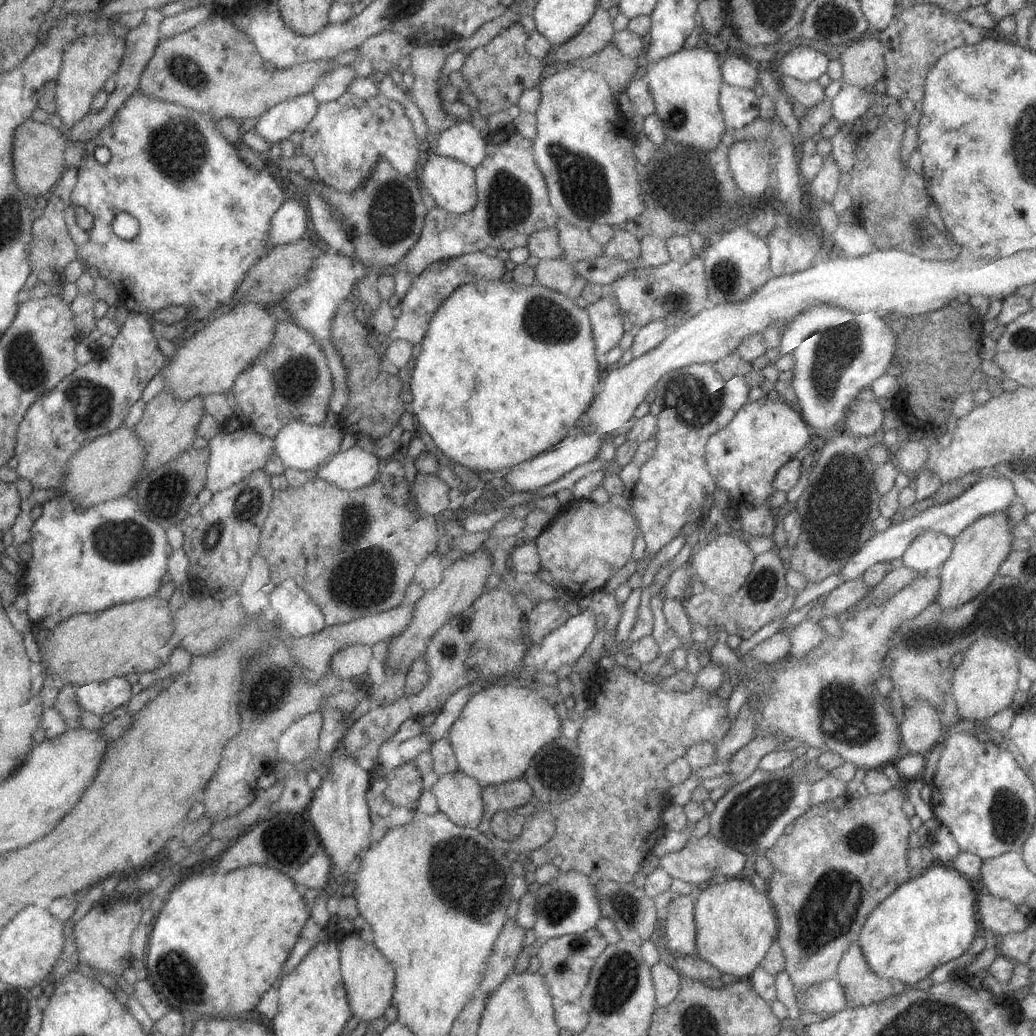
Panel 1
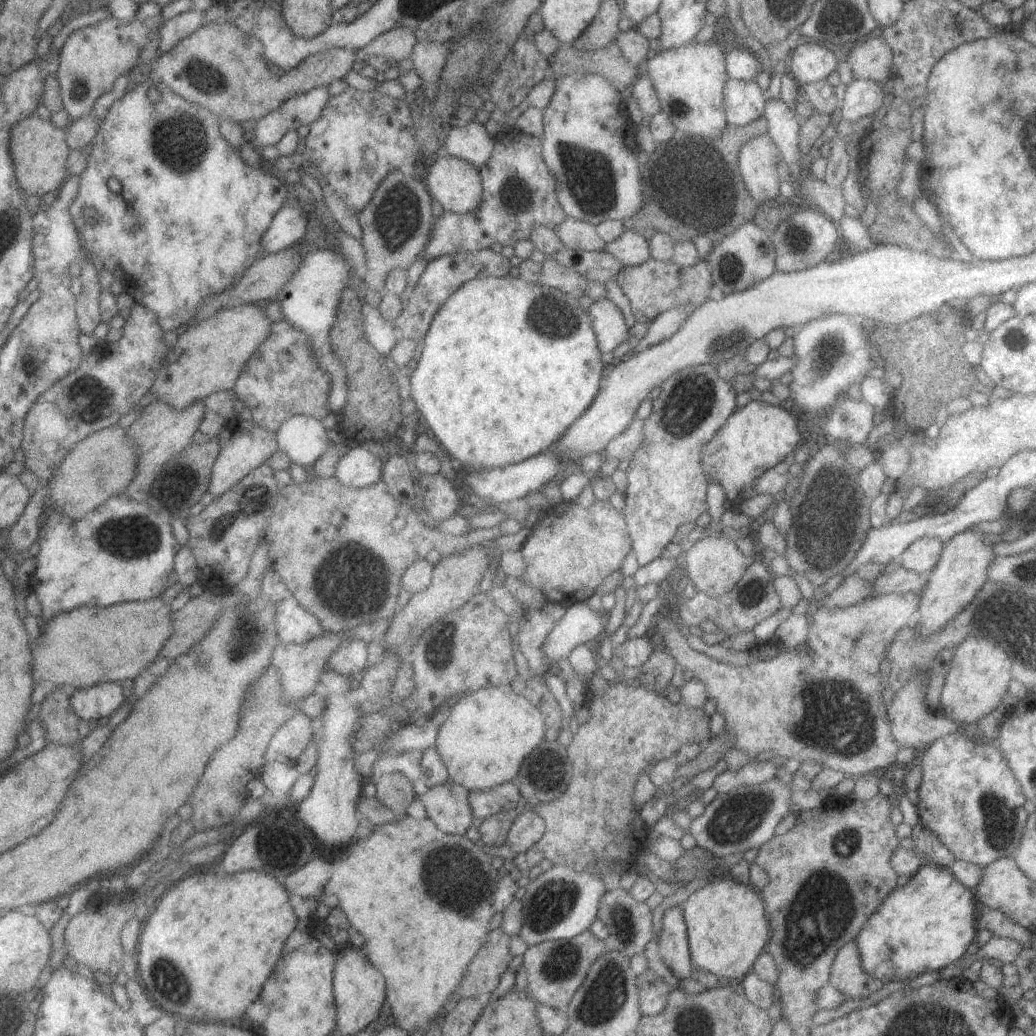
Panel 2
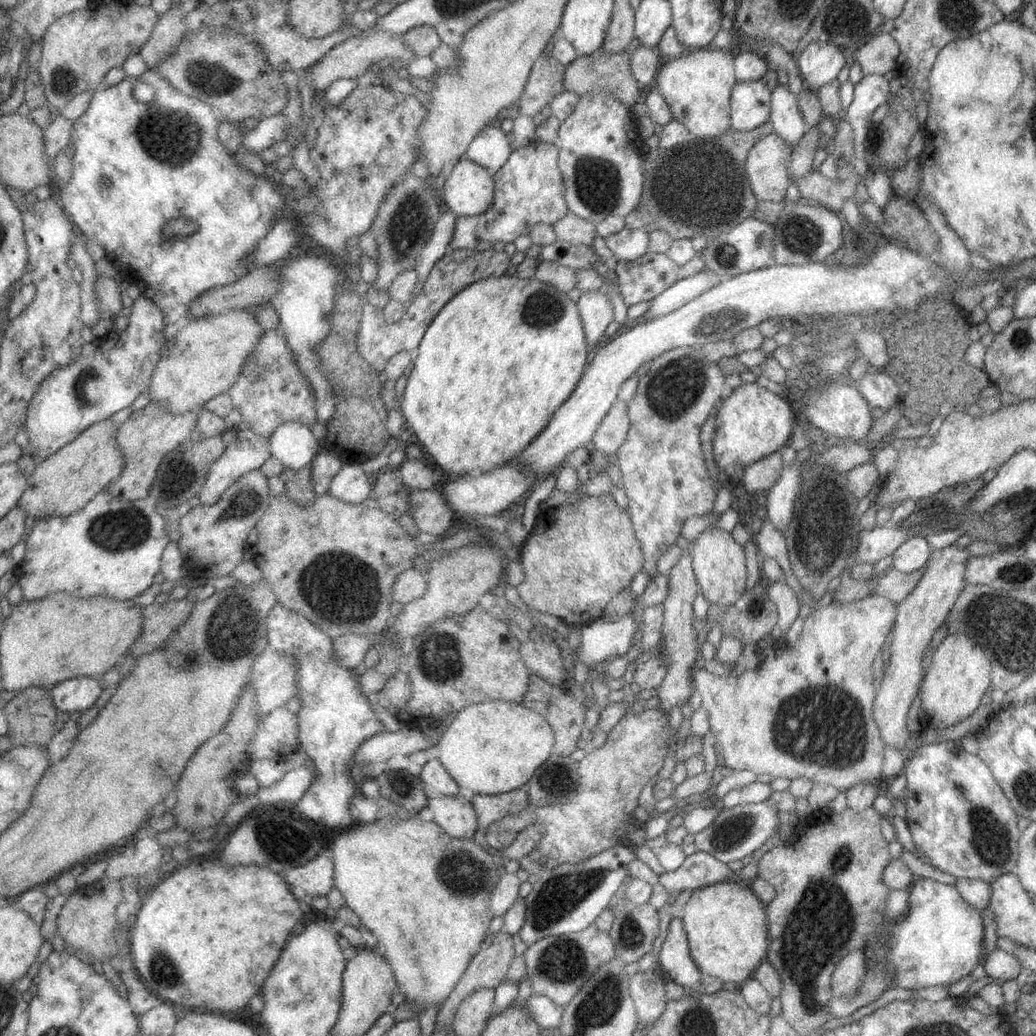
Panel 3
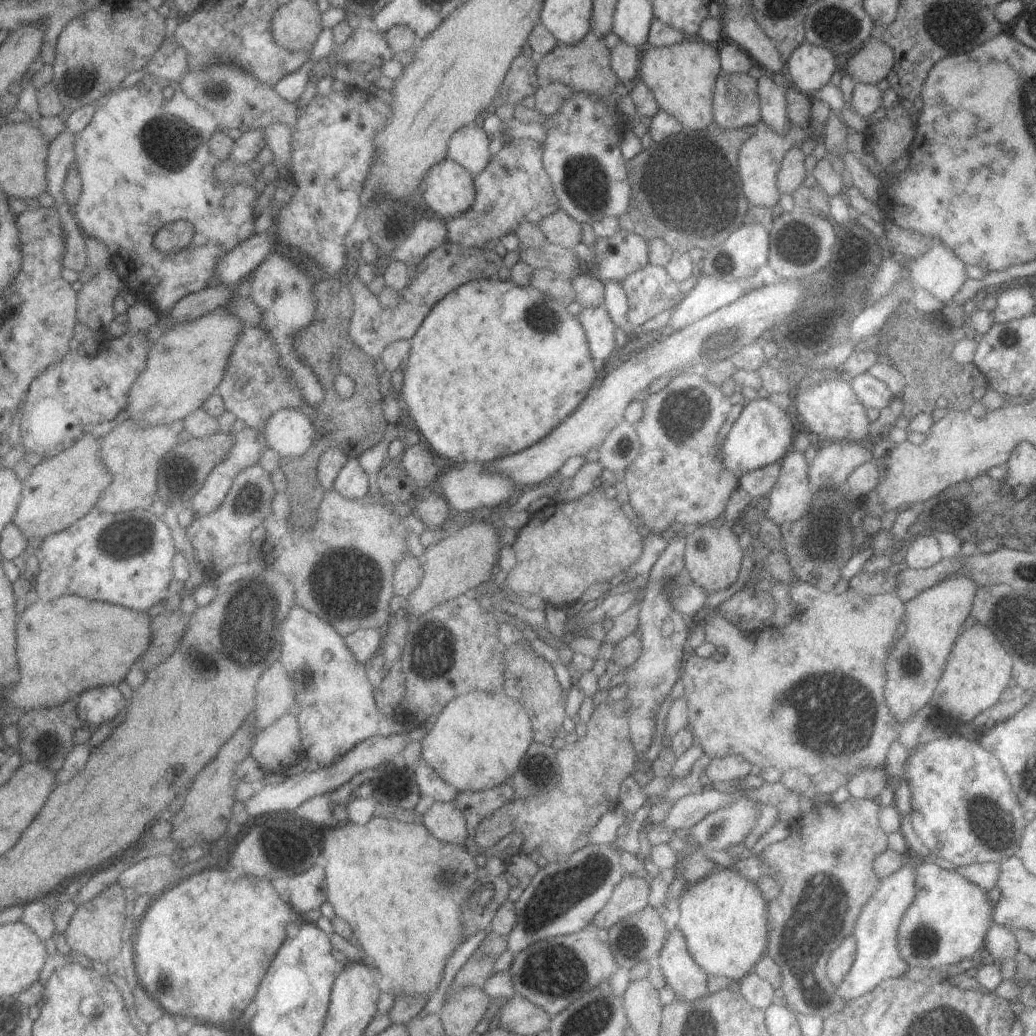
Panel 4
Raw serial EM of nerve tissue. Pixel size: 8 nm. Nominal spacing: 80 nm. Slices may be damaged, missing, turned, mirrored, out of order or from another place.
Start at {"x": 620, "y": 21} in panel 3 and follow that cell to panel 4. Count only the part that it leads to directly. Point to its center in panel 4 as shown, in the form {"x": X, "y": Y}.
{"x": 604, "y": 1}

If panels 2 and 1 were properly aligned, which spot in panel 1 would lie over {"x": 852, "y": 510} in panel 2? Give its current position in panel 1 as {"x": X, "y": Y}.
{"x": 860, "y": 506}

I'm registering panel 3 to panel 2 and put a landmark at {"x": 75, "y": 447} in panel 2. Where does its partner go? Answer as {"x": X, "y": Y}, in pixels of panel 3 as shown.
{"x": 80, "y": 437}

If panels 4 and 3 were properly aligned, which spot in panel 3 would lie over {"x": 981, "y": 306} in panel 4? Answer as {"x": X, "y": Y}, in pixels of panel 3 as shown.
{"x": 990, "y": 305}

